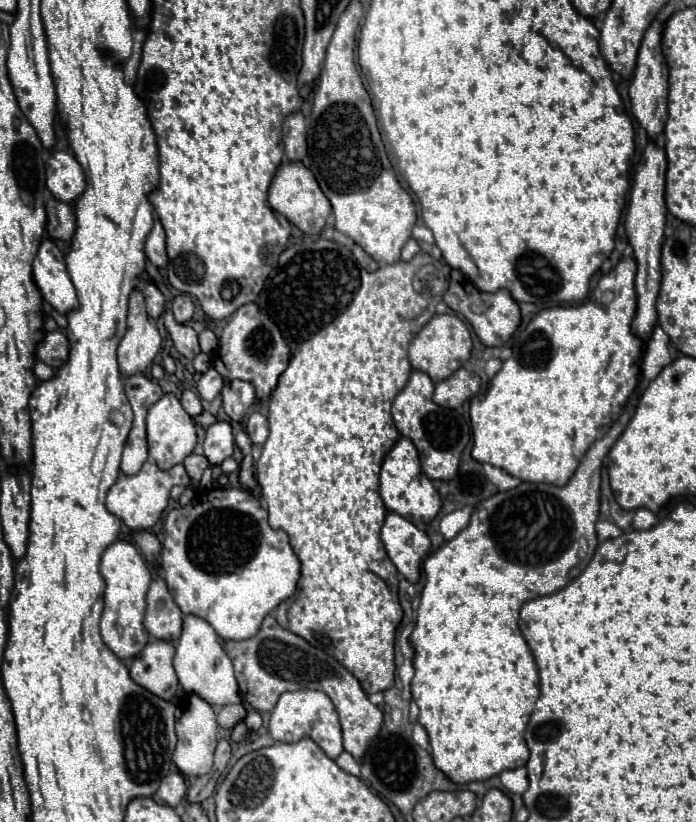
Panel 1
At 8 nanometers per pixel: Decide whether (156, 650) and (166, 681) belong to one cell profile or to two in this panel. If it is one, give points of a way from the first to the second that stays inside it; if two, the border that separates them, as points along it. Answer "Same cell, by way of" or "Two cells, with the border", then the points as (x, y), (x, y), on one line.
Same cell, by way of (151, 658)

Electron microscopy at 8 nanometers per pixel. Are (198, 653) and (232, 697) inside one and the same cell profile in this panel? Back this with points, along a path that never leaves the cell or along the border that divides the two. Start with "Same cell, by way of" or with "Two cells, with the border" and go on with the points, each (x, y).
Same cell, by way of (204, 664)

